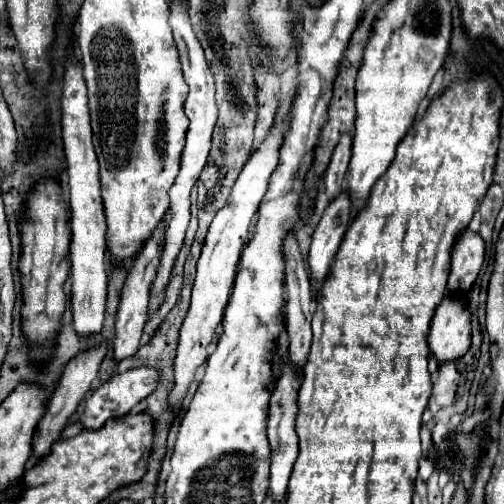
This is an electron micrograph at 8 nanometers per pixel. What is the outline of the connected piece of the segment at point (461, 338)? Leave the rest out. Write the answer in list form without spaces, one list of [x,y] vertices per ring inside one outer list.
[[[446,295],[440,301],[440,305],[434,311],[434,317],[430,323],[430,335],[428,335],[430,351],[436,355],[438,363],[454,361],[468,351],[468,347],[470,347],[470,321],[472,321],[472,313],[462,297],[452,299],[452,295]]]

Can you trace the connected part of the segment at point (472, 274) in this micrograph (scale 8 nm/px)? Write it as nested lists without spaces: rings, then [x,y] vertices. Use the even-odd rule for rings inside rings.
[[[466,229],[456,239],[452,249],[452,263],[450,263],[450,277],[448,277],[448,291],[450,293],[466,293],[484,263],[484,239],[480,233]]]

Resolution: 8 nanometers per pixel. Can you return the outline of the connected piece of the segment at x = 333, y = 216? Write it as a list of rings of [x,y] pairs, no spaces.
[[[342,191],[340,197],[334,199],[326,207],[318,227],[314,229],[312,245],[310,245],[310,253],[308,253],[308,269],[310,269],[312,289],[316,293],[330,273],[334,255],[336,255],[336,251],[342,243],[342,237],[348,229],[348,223],[352,219],[352,211],[350,211],[348,203],[350,203],[348,193]]]

